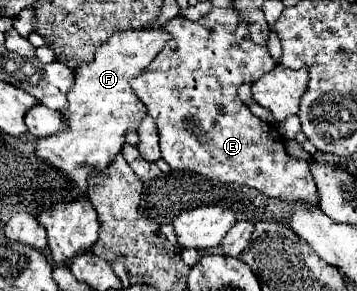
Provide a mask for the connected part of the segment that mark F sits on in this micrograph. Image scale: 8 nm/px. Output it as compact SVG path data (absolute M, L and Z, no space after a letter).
M163 27L115 33L107 43L97 47L93 61L75 67L73 89L67 93L69 105L65 111L59 111L67 123L67 131L37 139L35 145L35 155L45 159L51 169L67 177L71 185L71 199L87 191L85 169L105 169L121 153L127 131L137 129L139 121L147 115L145 105L133 95L129 81L147 69L167 39L169 35Z

